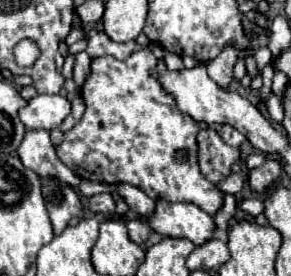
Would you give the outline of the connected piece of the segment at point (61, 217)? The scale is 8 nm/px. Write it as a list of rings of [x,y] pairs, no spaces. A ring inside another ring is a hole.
[[[50,180],[42,186],[42,196],[48,208],[48,216],[52,220],[54,226],[54,234],[58,236],[60,232],[64,232],[64,228],[68,226],[72,216],[80,216],[82,214],[82,206],[80,206],[80,198],[78,194],[72,190],[72,186],[58,182],[58,180]]]

